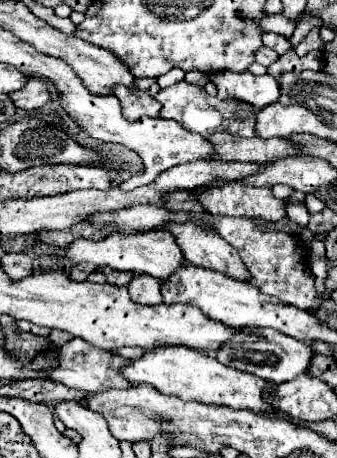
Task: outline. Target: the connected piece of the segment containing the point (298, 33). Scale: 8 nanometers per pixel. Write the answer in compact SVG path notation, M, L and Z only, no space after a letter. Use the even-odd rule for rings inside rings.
M309 16L309 18L299 20L297 30L295 30L293 38L291 38L291 44L293 44L293 46L297 46L297 44L303 40L303 36L305 36L305 34L307 34L307 32L309 32L313 26L321 26L321 20L319 20L319 18L315 20L315 16Z

